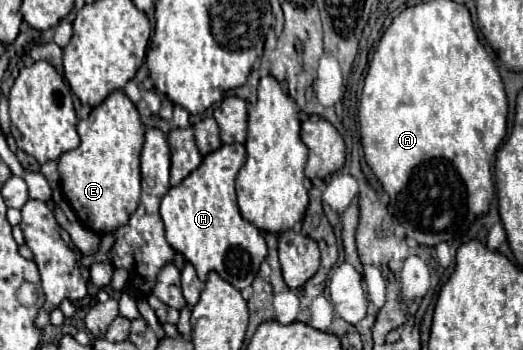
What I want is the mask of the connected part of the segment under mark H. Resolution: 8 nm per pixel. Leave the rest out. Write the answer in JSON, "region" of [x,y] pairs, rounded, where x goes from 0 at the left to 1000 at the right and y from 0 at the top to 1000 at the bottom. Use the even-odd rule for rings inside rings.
{"region":[[[423,414],[415,431],[392,443],[388,466],[354,506],[354,517],[327,534],[308,574],[308,620],[323,700],[377,769],[384,803],[396,797],[400,774],[415,774],[453,826],[468,826],[484,809],[511,734],[503,666],[468,631],[453,591],[449,506],[468,454],[468,414]]]}

